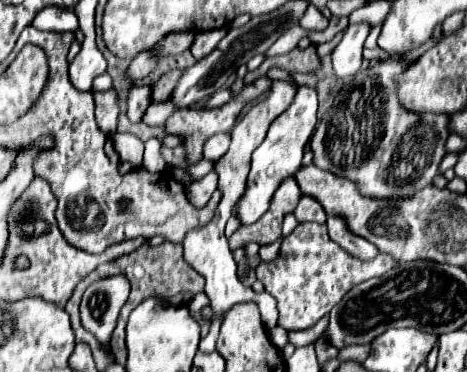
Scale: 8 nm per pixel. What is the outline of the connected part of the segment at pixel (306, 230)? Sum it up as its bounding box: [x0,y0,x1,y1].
[256,222,396,330]

